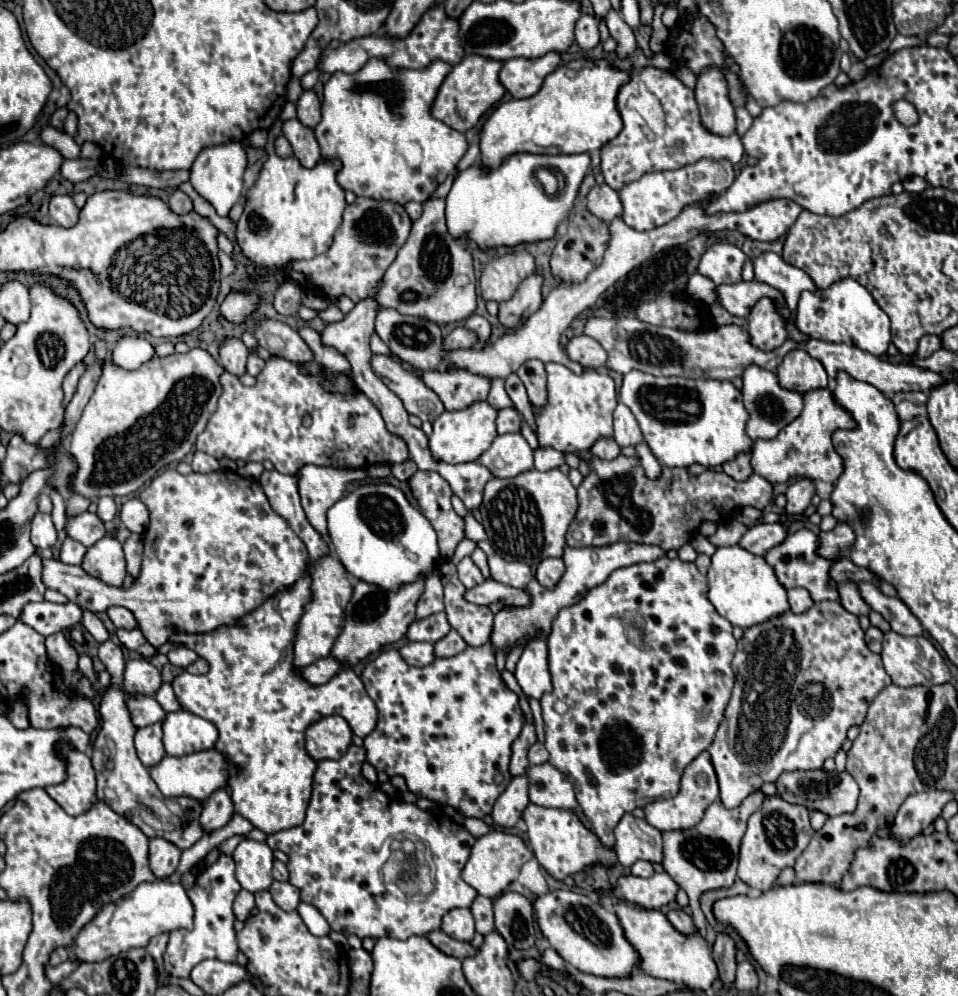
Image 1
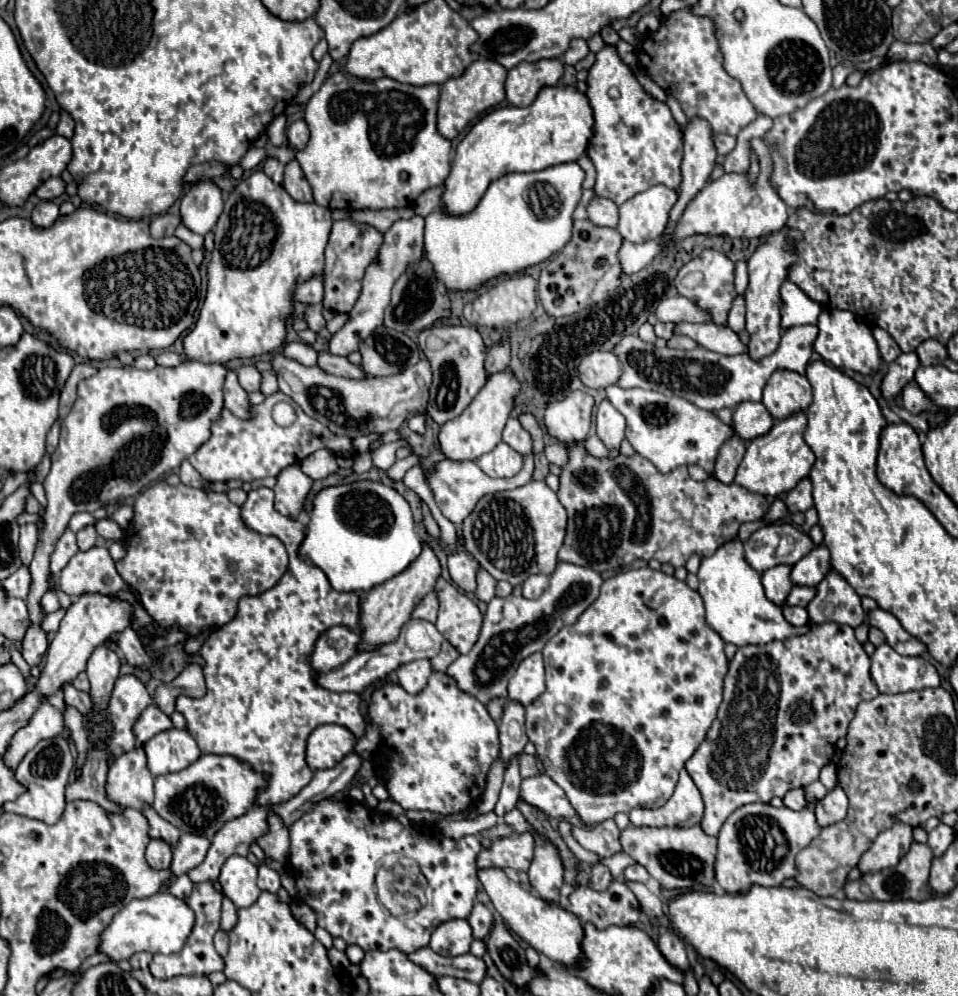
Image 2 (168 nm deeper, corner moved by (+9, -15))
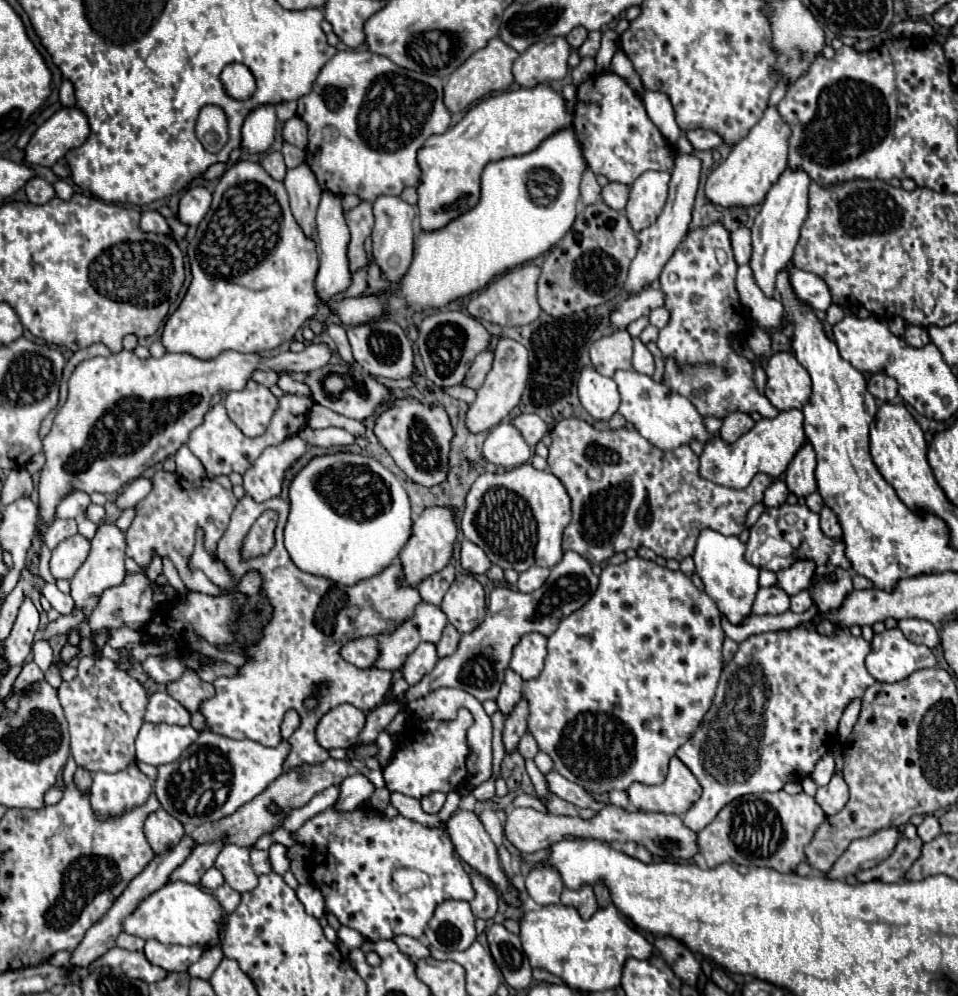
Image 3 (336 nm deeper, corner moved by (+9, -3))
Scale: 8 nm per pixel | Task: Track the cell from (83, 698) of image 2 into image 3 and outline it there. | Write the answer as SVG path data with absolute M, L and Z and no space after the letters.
M84 657L78 663L78 675L70 683L62 681L58 699L70 725L70 749L76 765L90 769L92 773L114 773L134 761L134 741L144 723L142 717L148 705L148 695L140 681L110 659Z

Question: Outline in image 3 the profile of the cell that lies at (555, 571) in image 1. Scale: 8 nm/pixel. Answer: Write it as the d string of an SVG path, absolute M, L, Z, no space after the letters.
M534 565L534 567L530 567L530 569L526 569L526 571L520 573L518 589L520 589L522 593L532 593L532 591L536 591L538 587L542 587L542 583L548 579L548 575L550 575L550 569Z

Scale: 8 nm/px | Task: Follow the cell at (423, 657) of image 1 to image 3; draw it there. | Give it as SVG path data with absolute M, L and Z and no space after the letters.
M420 643L406 659L402 665L402 675L410 687L418 685L424 675L428 675L434 665L436 665L436 647L432 643Z

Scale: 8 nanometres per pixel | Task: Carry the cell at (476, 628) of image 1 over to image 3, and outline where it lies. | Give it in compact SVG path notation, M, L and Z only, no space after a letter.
M456 575L440 609L460 635L474 631L486 615L482 585L472 575Z

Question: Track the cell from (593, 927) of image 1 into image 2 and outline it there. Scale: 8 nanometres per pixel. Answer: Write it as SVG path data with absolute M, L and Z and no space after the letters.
M486 867L478 869L478 881L482 883L484 891L488 893L494 909L500 913L504 923L522 937L528 945L532 945L538 953L546 955L554 963L562 965L576 965L580 959L580 941L582 941L582 923L570 911L564 911L560 905L550 905L540 897L530 895L518 883L510 881L500 867Z

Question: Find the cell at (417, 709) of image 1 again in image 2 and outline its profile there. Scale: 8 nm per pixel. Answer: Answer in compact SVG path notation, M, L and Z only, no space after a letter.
M432 673L428 685L420 695L406 693L400 685L386 683L376 689L370 703L370 721L380 727L380 745L376 751L376 769L384 781L390 799L400 803L404 809L432 811L440 815L460 813L480 797L486 787L486 773L498 757L498 729L490 719L486 707L460 691L446 673Z

